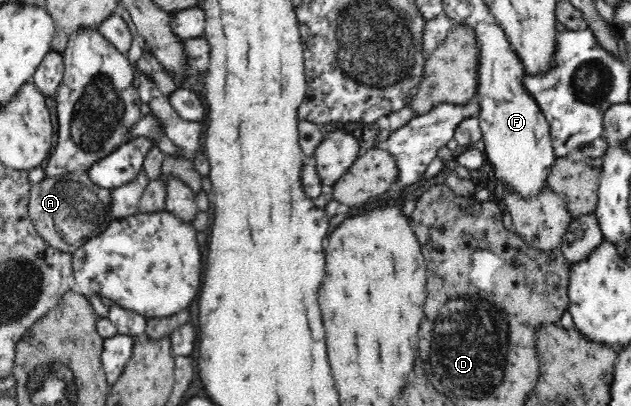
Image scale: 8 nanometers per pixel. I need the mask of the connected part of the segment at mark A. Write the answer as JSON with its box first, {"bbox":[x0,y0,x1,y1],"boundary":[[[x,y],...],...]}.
{"bbox":[28,172,113,254],"boundary":[[[67,172],[55,177],[46,175],[39,182],[30,182],[28,214],[46,242],[70,254],[86,237],[101,233],[113,219],[110,213],[109,190],[95,184],[87,172]]]}

